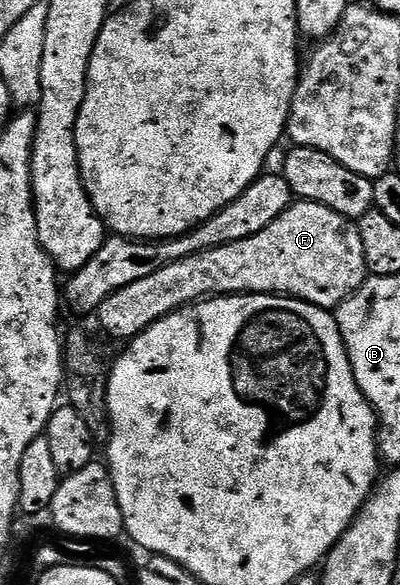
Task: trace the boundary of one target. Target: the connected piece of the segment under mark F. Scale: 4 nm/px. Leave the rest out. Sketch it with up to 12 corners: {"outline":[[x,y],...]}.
{"outline":[[298,200],[252,238],[104,298],[129,342],[210,297],[334,310],[367,279],[357,223]]}

